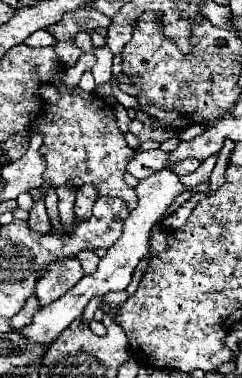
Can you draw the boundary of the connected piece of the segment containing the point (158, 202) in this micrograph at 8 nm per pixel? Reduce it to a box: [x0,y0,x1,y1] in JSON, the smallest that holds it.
[19,169,187,343]

